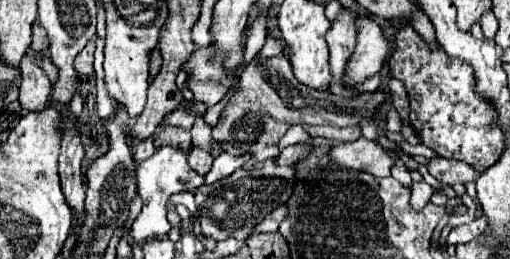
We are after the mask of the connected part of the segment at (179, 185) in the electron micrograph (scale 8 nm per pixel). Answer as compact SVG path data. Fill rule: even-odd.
M163 145L149 159L139 163L139 167L137 167L137 191L143 199L143 211L135 219L135 223L131 225L131 233L133 233L135 241L143 241L149 237L167 237L167 231L171 229L171 225L167 221L167 199L173 193L181 193L181 191L193 193L197 187L203 185L205 177L197 175L187 165L187 155L191 153L191 149L193 149L193 145L187 151L171 147L171 145Z

